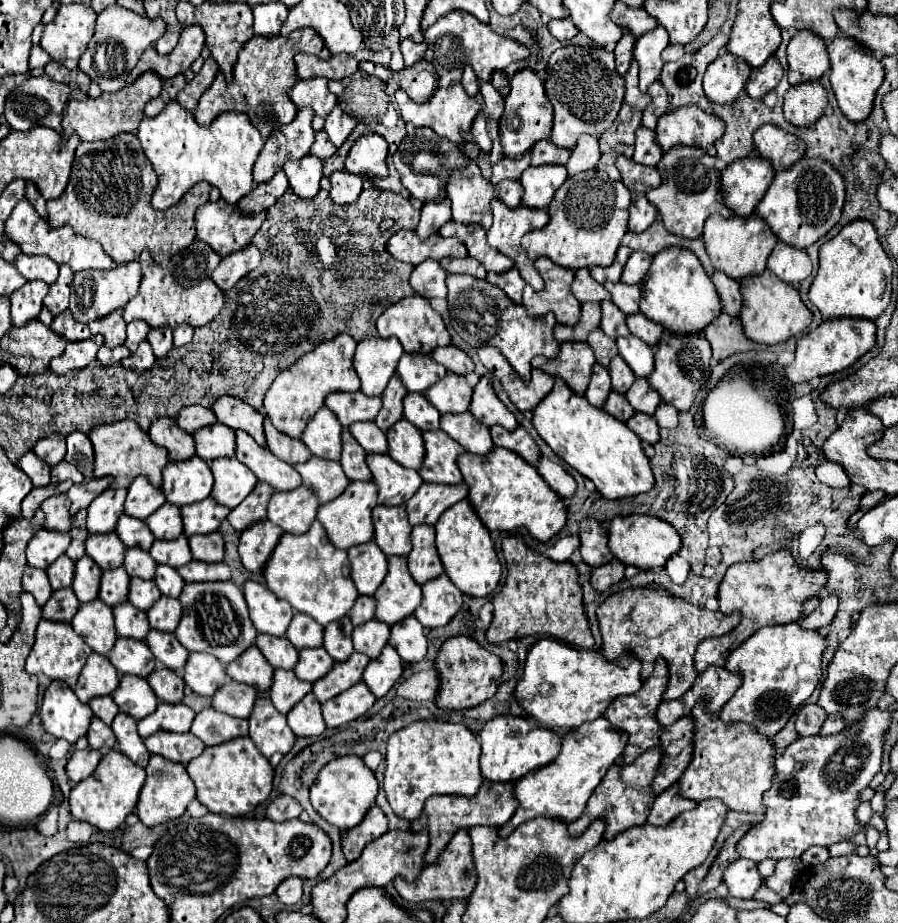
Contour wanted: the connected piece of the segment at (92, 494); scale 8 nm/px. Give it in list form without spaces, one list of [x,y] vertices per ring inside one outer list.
[[[101,477],[101,479],[85,479],[81,485],[73,485],[67,491],[67,497],[71,501],[71,515],[75,515],[79,509],[87,509],[89,503],[103,493],[111,485],[111,477]]]

